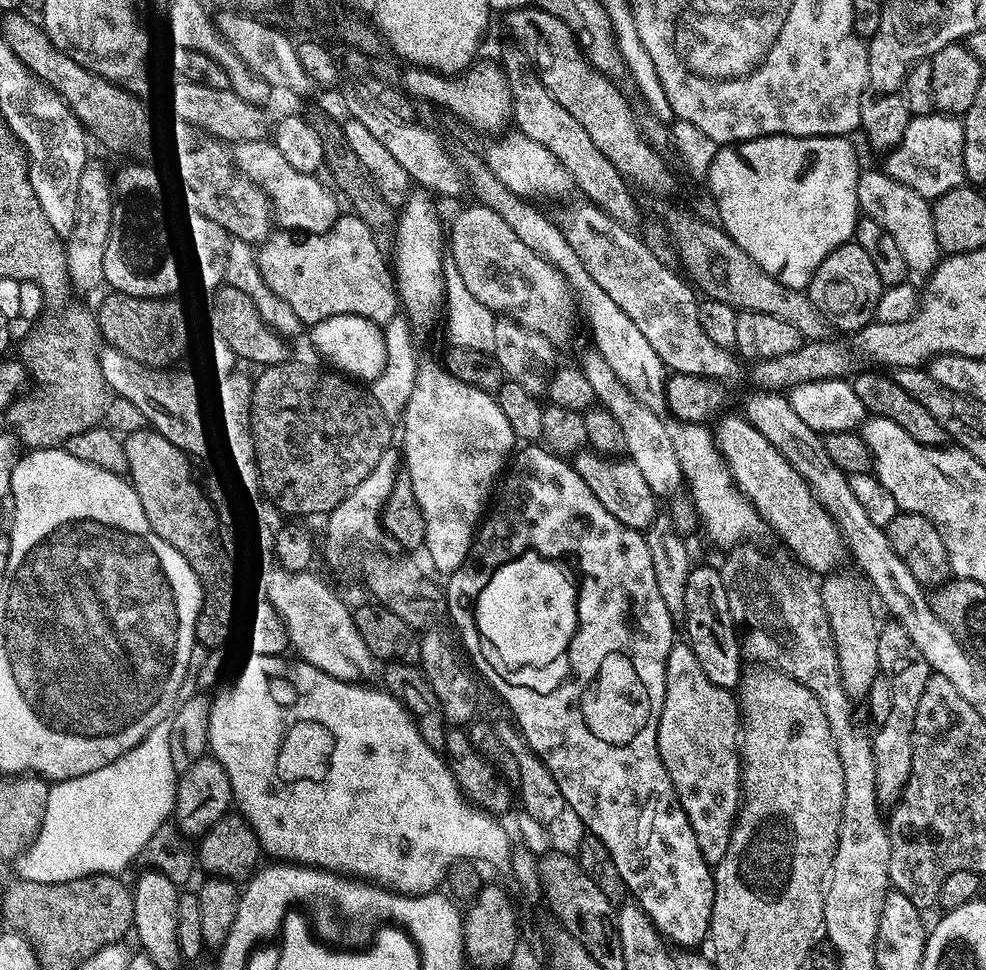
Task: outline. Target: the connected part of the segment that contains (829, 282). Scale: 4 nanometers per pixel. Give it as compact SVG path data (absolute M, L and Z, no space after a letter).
M849 242L834 250L814 270L814 278L808 284L806 293L813 306L824 316L834 329L841 328L841 333L851 334L859 328L873 323L879 298L885 292L885 284L878 278L878 270L874 270L874 262L866 255L866 250L855 242Z

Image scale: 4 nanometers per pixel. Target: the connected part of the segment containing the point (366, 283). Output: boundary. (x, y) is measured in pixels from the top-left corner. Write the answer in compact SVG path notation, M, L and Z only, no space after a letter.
M341 215L336 224L325 232L297 234L292 230L276 230L276 233L270 236L259 245L261 248L258 267L261 276L270 290L290 304L304 326L344 314L370 318L376 324L384 326L393 319L396 308L398 312L398 293L393 269L389 261L388 264L384 261L384 252L376 241L379 240L377 233L373 232L366 222L362 222L360 216Z

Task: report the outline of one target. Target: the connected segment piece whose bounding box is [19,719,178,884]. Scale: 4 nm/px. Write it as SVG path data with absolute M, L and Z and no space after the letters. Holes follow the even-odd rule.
M171 719L158 722L134 750L122 754L110 766L102 766L102 770L94 770L90 774L82 774L78 778L61 780L53 783L48 789L44 821L40 833L36 836L31 848L24 854L20 863L19 875L25 880L61 884L77 880L83 876L98 876L101 874L120 874L128 868L136 855L147 849L150 838L164 824L169 823L176 806L176 781L178 771L171 757L170 742L172 738ZM72 804L108 804L108 820L128 820L128 832L116 832L116 828L72 828Z

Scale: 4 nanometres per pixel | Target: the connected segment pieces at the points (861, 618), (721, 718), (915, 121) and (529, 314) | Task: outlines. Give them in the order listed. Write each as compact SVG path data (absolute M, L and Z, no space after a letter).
M837 574L825 577L820 584L821 600L829 618L830 628L833 632L833 642L836 646L837 662L839 666L840 682L849 697L863 697L867 695L874 677L880 674L878 660L878 640L880 634L880 620L874 614L874 608L867 592L854 580Z
M687 642L673 643L670 654L666 658L666 694L664 695L664 709L658 722L658 754L662 758L662 766L666 766L666 774L670 774L670 782L678 794L678 802L690 822L690 830L694 830L694 838L698 842L698 850L702 850L702 858L709 866L715 866L726 858L726 846L730 846L732 827L736 824L736 813L740 810L742 799L742 713L737 700L731 691L722 686L714 686L710 678L702 670L698 663L698 657Z
M947 114L930 116L912 116L906 126L906 134L902 134L902 142L887 153L883 171L890 178L902 182L902 186L910 186L910 190L918 190L922 198L929 202L942 194L961 187L965 183L962 166L963 123L957 117Z
M483 206L468 208L456 216L456 221L450 224L450 260L456 263L456 272L460 275L460 284L482 306L499 314L501 317L517 320L524 328L542 334L549 342L563 346L572 336L572 304L574 308L574 293L572 285L548 260L543 260L538 253L530 250L494 210Z

